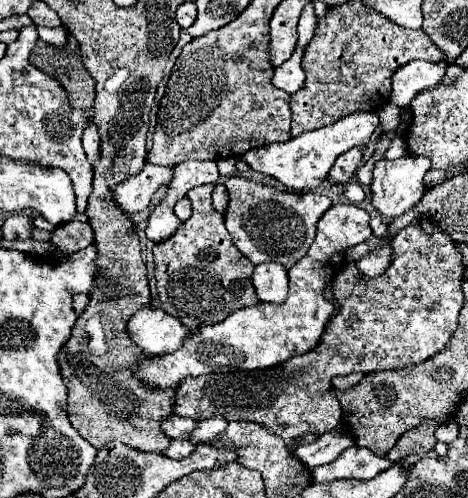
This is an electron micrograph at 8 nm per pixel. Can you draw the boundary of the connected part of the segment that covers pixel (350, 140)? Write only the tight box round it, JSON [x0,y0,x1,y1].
[242,112,379,192]

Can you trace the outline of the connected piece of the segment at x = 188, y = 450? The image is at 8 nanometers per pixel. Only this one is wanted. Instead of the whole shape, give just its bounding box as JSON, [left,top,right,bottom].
[166,439,196,460]

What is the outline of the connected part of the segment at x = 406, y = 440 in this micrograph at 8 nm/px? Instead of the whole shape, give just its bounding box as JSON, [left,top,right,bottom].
[386,420,438,462]

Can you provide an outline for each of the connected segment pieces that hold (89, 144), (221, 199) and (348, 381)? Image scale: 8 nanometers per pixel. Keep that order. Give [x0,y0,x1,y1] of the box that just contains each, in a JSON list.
[[84,122,100,166],[212,184,229,214],[332,374,362,390]]

